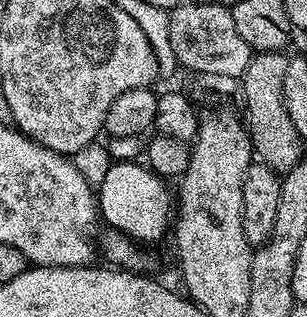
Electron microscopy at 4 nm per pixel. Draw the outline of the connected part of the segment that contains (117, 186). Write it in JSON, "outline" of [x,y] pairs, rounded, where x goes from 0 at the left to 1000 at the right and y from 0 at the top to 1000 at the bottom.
{"outline":[[[420,502],[355,517],[345,552],[319,587],[319,672],[349,719],[381,722],[446,767],[521,760],[567,697],[567,609],[564,599],[560,609],[547,599],[550,574],[495,543],[479,517],[440,521],[436,511],[440,505]]]}

